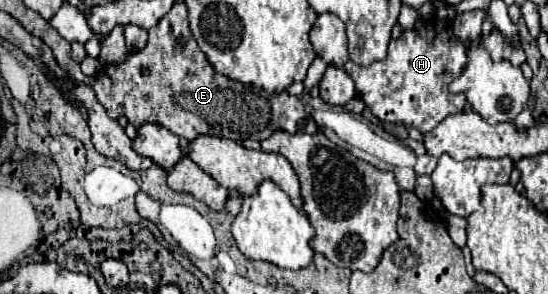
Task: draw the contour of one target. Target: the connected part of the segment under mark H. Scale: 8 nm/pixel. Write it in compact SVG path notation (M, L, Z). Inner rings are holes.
M432 18L424 22L420 28L402 30L400 38L392 38L388 44L388 56L380 62L374 62L370 66L358 66L356 62L346 62L344 70L350 74L350 78L356 82L358 96L364 100L364 104L372 110L372 114L380 122L400 124L406 128L416 128L422 134L430 132L442 118L450 114L460 114L466 96L464 94L450 94L448 84L462 74L462 70L468 66L468 52L466 48L482 44L494 62L508 60L514 66L520 66L526 62L524 50L520 42L510 44L506 36L494 28L490 34L480 34L476 40L458 40L452 30L452 20L440 20Z

